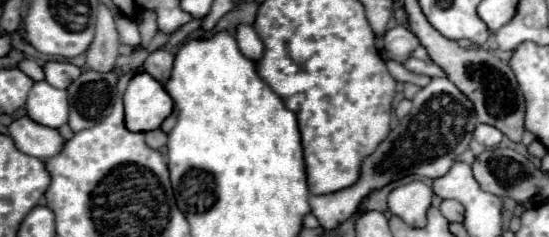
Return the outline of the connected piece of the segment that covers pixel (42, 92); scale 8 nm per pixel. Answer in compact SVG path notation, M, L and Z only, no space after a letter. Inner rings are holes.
M39 81L31 87L27 103L27 115L45 127L61 127L67 123L67 91L51 87L47 81Z

